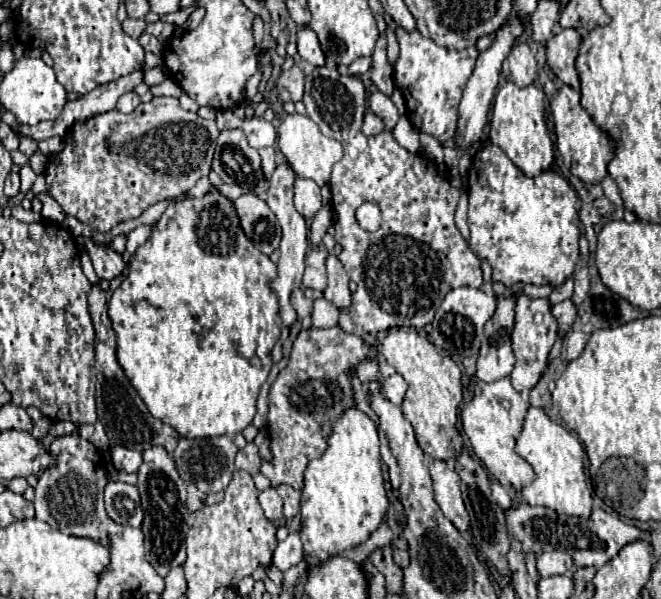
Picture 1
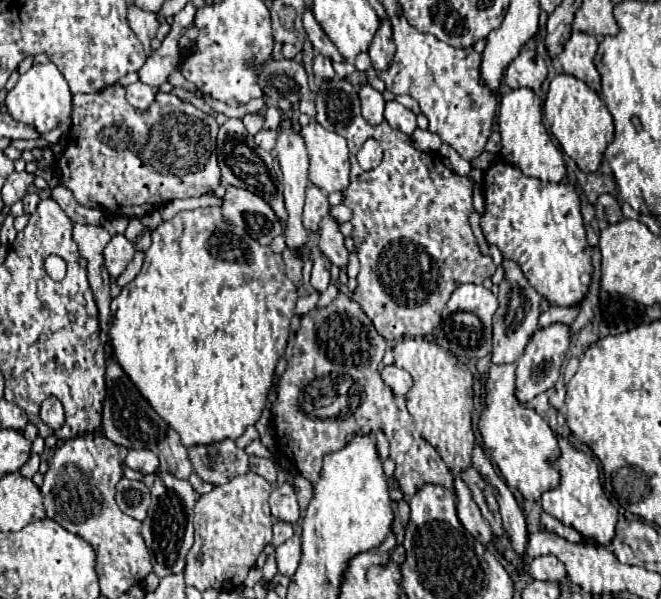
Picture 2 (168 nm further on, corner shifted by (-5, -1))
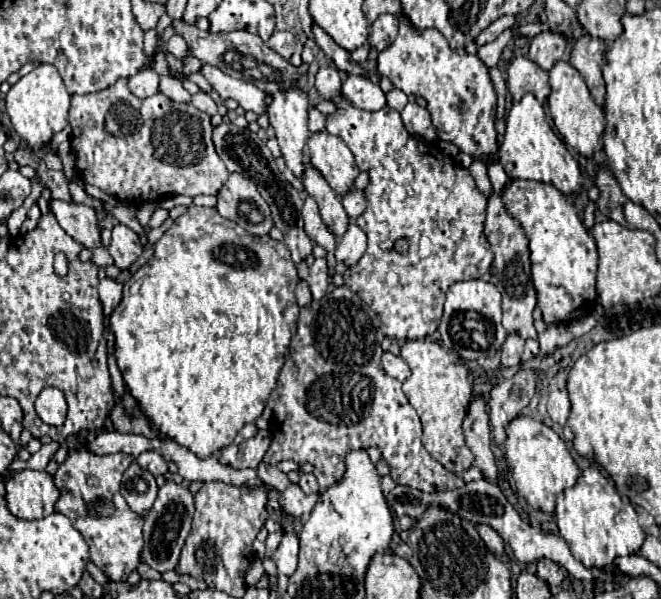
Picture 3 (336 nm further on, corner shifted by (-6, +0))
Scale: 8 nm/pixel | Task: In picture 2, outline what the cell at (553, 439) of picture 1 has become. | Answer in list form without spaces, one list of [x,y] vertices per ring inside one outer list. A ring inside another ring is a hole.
[[[559,438],[561,456],[555,462],[555,468],[561,472],[561,484],[555,490],[549,490],[541,498],[541,506],[545,512],[561,520],[565,526],[575,528],[585,540],[595,540],[597,544],[609,544],[615,536],[615,526],[619,520],[617,508],[609,502],[609,498],[603,492],[601,480],[599,480],[599,468],[593,456],[575,450],[565,438]]]

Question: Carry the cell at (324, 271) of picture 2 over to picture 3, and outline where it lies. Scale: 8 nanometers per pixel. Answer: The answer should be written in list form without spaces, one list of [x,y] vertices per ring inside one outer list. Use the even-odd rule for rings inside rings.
[[[316,259],[314,261],[314,265],[310,267],[308,285],[310,285],[312,297],[322,299],[322,295],[328,289],[328,265],[326,265],[326,259]]]

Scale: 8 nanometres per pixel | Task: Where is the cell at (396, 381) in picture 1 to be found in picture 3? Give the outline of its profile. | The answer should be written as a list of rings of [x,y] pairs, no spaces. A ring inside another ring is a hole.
[[[384,353],[382,355],[382,367],[390,377],[396,377],[398,381],[406,381],[410,377],[410,367],[396,355]]]

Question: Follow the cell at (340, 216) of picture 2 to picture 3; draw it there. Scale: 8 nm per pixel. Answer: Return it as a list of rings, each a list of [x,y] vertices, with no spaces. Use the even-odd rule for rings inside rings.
[[[348,193],[346,197],[342,197],[342,205],[344,205],[344,209],[346,209],[346,213],[348,213],[350,217],[362,215],[362,211],[366,209],[364,193]]]

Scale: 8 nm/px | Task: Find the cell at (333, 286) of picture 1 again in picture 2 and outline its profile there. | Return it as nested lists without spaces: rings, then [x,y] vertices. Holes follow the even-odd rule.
[[[325,214],[323,220],[321,220],[321,226],[319,226],[319,248],[321,252],[333,262],[337,264],[341,270],[345,268],[347,264],[347,248],[343,244],[343,234],[339,230],[339,224],[331,218],[331,214]]]

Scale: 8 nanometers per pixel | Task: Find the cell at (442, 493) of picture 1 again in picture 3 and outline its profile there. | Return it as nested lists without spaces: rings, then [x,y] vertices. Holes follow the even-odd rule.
[[[476,525],[476,531],[480,533],[480,537],[482,537],[482,541],[486,543],[486,547],[492,551],[492,553],[496,553],[496,555],[500,555],[502,551],[504,551],[504,541],[502,541],[502,537],[492,529],[492,527],[486,527],[486,525]]]

